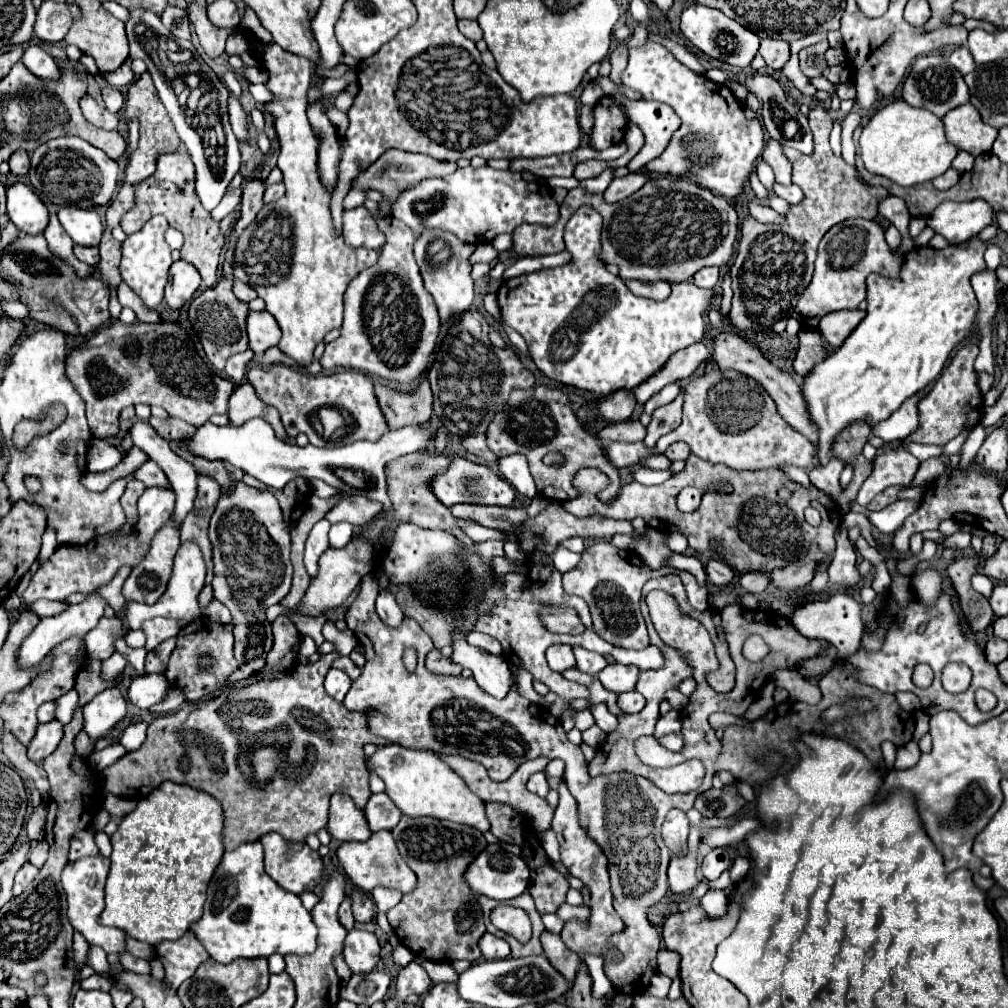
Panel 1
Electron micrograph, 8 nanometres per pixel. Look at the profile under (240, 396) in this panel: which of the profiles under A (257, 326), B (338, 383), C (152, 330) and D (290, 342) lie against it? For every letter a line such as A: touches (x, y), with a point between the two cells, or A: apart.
A: apart
B: touches (271, 406)
C: touches (228, 399)
D: apart

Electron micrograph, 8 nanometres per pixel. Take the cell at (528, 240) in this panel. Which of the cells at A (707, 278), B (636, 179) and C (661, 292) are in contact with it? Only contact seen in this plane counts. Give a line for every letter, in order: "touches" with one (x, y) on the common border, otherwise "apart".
A: touches (705, 267)
B: touches (626, 196)
C: touches (649, 280)

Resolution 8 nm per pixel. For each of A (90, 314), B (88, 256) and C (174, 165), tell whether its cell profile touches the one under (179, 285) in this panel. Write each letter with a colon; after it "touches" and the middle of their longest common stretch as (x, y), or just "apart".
A: apart
B: apart
C: touches (193, 266)

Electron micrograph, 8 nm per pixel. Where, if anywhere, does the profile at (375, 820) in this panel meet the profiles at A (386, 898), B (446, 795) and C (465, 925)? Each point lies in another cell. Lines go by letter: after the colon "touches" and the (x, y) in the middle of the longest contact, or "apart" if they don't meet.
A: apart
B: touches (394, 802)
C: touches (397, 823)

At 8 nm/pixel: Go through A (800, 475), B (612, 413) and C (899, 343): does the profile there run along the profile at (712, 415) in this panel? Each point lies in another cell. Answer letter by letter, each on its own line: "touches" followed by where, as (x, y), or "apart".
A: touches (793, 466)
B: apart
C: touches (815, 454)

